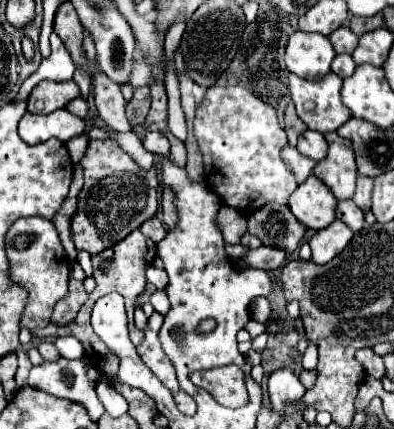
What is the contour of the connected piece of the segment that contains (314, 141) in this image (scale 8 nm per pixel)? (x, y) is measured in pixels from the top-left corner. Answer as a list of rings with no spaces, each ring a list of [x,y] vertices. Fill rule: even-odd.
[[[305,130],[299,140],[297,140],[297,150],[305,156],[309,156],[311,160],[319,162],[325,158],[327,154],[327,142],[325,136],[321,132],[313,132],[313,130]]]

